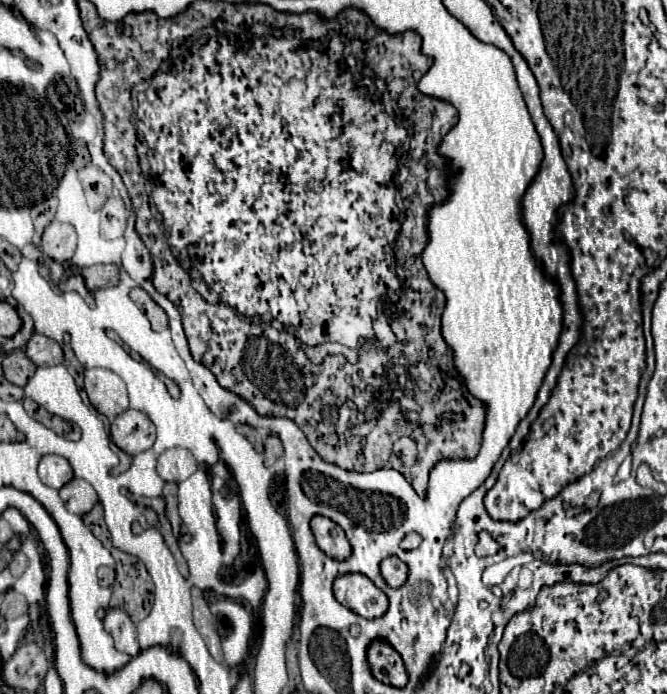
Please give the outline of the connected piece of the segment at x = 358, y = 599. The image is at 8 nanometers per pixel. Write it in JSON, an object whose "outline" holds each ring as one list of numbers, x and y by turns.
{"outline":[[343,574,333,582,335,598,363,618,379,618,387,612,389,600,365,574]]}

